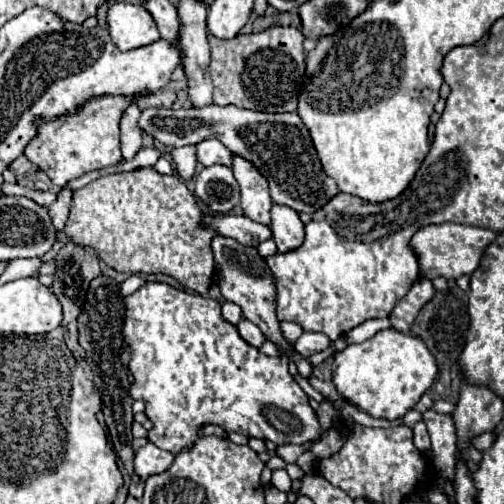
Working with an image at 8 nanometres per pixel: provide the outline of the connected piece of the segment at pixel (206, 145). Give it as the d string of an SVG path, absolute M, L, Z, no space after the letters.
M206 139L202 143L196 145L198 147L198 161L206 167L210 165L226 165L232 167L232 153L230 149L226 149L222 143L218 143L218 139Z

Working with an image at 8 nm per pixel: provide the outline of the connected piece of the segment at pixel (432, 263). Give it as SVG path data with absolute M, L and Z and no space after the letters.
M440 223L440 225L424 225L422 229L418 229L410 239L410 249L418 259L420 277L458 279L462 275L470 275L478 267L482 259L482 251L494 239L496 239L496 233L490 229L470 227L460 223Z

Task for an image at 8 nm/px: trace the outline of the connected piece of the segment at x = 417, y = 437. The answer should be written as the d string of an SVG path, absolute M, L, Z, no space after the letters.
M420 421L412 427L412 431L414 431L414 445L416 445L416 448L420 452L431 450L431 439L428 431L426 431L426 425Z

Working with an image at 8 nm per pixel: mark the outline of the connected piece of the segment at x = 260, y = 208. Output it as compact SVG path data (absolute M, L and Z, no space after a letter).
M234 155L234 177L240 183L242 191L242 211L246 217L250 217L256 223L270 223L270 207L272 199L268 193L268 183L266 179L258 173L258 169L248 163L246 159Z

